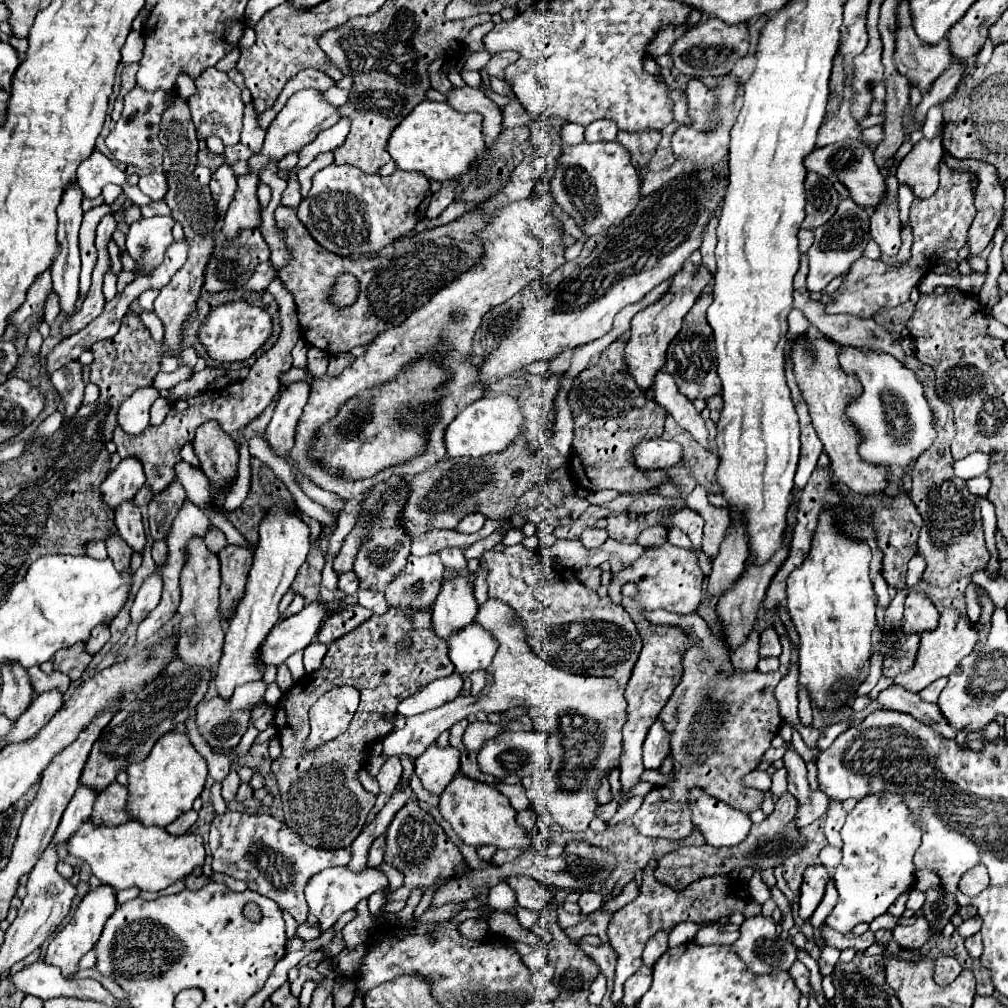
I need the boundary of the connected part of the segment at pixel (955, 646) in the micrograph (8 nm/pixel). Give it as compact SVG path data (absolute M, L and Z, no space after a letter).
M944 610L942 616L940 616L940 622L938 622L938 628L932 630L932 632L922 632L920 634L918 656L922 656L924 664L916 656L914 666L908 672L898 674L894 678L894 682L904 686L908 692L918 694L926 686L930 686L934 680L938 680L942 676L950 676L954 672L960 672L960 660L974 650L976 642L978 642L978 634L976 634L974 626L968 620L964 620L956 610Z

